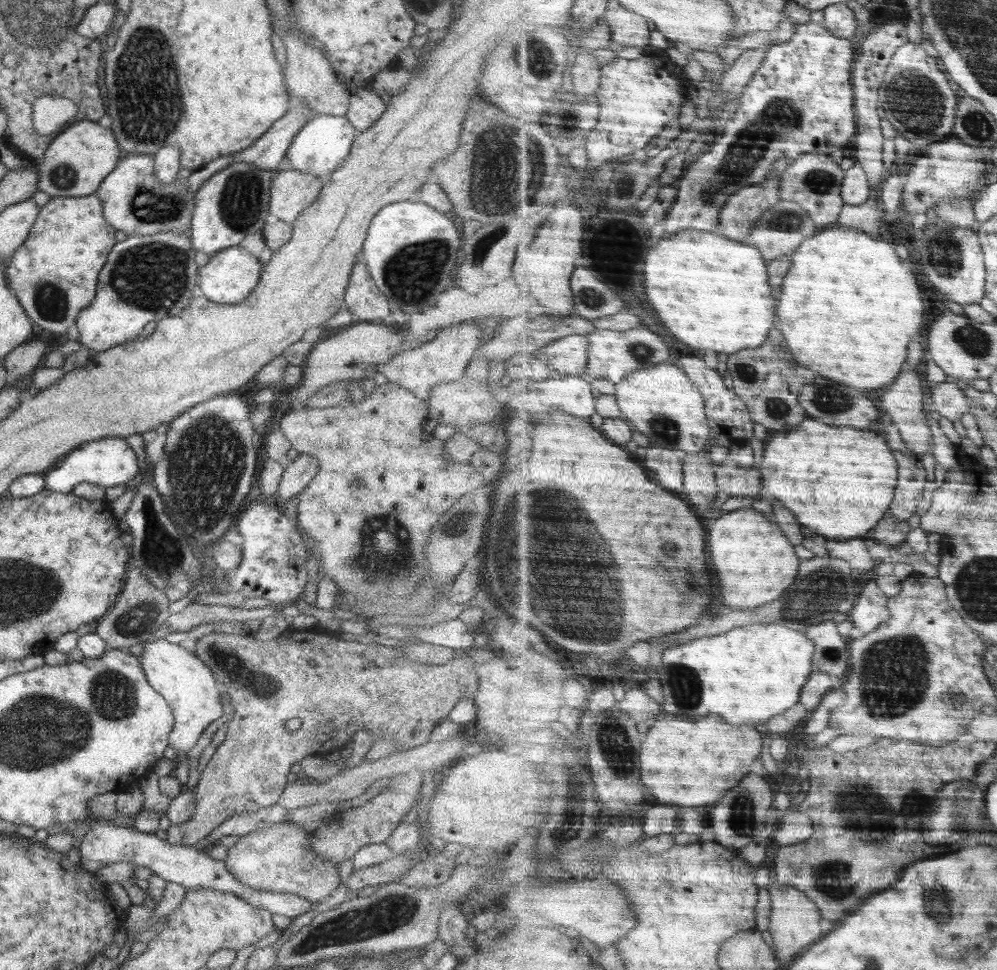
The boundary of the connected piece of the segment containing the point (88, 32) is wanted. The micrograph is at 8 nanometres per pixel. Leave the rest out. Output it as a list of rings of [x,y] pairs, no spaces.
[[[112,1],[98,2],[88,7],[76,26],[76,32],[86,38],[102,40],[114,21],[116,9]]]

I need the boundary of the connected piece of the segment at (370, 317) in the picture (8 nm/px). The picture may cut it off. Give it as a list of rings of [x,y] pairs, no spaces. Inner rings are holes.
[[[361,259],[352,268],[344,302],[344,307],[358,316],[358,322],[381,322],[391,314],[388,298],[374,284]]]

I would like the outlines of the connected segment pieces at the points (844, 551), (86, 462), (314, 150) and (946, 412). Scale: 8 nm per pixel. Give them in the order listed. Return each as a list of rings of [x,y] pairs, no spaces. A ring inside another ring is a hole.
[[[850,538],[850,540],[828,541],[828,552],[833,558],[842,558],[852,564],[857,573],[863,574],[875,568],[875,559],[871,550],[865,545],[863,538]]]
[[[106,437],[80,444],[78,448],[68,453],[58,468],[50,470],[45,475],[45,488],[52,489],[54,492],[67,493],[72,492],[78,483],[92,483],[106,489],[119,484],[133,484],[140,475],[136,453],[128,443],[121,437]]]
[[[328,114],[312,115],[293,138],[286,156],[290,169],[302,171],[317,177],[328,177],[346,160],[358,131],[345,116],[328,116]]]
[[[948,381],[936,385],[931,391],[931,397],[932,408],[952,421],[962,420],[971,407],[970,398],[954,382]]]

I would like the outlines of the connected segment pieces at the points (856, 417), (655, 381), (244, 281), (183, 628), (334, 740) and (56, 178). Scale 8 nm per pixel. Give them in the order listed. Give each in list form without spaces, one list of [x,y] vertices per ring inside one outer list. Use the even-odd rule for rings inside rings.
[[[820,376],[820,380],[816,380],[816,384],[808,384],[807,387],[804,387],[803,394],[800,395],[799,399],[810,416],[824,420],[826,424],[868,428],[880,418],[880,410],[878,410],[876,402],[872,398],[868,398],[862,390],[846,386],[836,380],[830,380],[826,376]]]
[[[674,364],[643,368],[618,384],[615,395],[622,412],[626,414],[625,418],[632,420],[635,427],[642,430],[654,444],[678,448],[690,454],[698,454],[709,446],[713,434],[706,418],[707,400],[682,368]]]
[[[236,245],[220,250],[210,256],[208,265],[200,268],[199,286],[204,296],[217,303],[236,304],[242,302],[254,290],[260,280],[263,264],[244,247]]]
[[[190,603],[182,611],[172,613],[166,619],[165,626],[171,627],[173,632],[186,632],[189,628],[212,622],[238,622],[242,624],[251,620],[263,620],[267,617],[275,618],[276,608],[244,609],[230,606]]]
[[[287,631],[268,641],[256,640],[250,635],[242,635],[236,632],[212,632],[197,640],[193,653],[206,664],[207,668],[210,668],[217,683],[221,685],[222,688],[226,688],[224,691],[230,696],[230,705],[232,705],[232,709],[234,710],[234,716],[227,716],[230,718],[230,722],[228,722],[229,726],[228,732],[226,732],[226,740],[216,748],[216,752],[212,754],[209,763],[201,772],[198,786],[194,788],[193,795],[195,796],[195,811],[197,817],[180,824],[172,823],[167,829],[167,841],[182,846],[195,845],[199,840],[202,840],[202,838],[206,838],[216,826],[229,820],[232,816],[246,812],[256,812],[262,808],[279,803],[282,791],[289,782],[286,776],[288,776],[292,764],[298,764],[302,758],[306,758],[306,756],[312,754],[320,757],[332,757],[338,754],[346,746],[353,744],[353,737],[359,730],[368,730],[374,742],[380,740],[387,742],[393,741],[395,743],[394,753],[408,751],[429,742],[431,740],[431,733],[434,731],[437,723],[445,720],[452,711],[452,708],[454,708],[462,698],[473,698],[479,686],[478,676],[475,672],[476,659],[478,659],[479,656],[472,651],[461,651],[446,664],[416,664],[416,662],[408,662],[408,660],[398,652],[396,647],[378,646],[376,643],[360,643],[354,640],[334,637],[334,635],[313,634],[310,631]],[[294,718],[301,719],[303,724],[301,728],[295,732],[290,732],[286,730],[285,722]]]
[[[80,120],[58,134],[37,161],[38,191],[50,197],[80,197],[96,193],[100,183],[114,170],[120,156],[120,146],[112,130],[100,128],[92,120]]]

